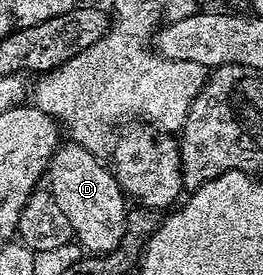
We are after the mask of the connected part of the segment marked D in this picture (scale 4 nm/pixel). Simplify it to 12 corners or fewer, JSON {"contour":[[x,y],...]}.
{"contour":[[73,140],[50,158],[48,189],[77,245],[110,253],[128,199],[103,159]]}

